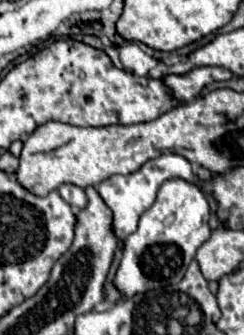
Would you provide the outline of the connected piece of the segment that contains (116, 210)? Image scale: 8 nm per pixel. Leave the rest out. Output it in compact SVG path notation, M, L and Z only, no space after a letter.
M166 153L166 155L160 155L152 161L148 161L142 169L138 169L136 173L130 173L130 175L112 175L110 179L102 181L98 185L98 193L100 197L104 199L104 203L110 207L112 211L112 231L114 235L124 241L128 235L132 235L138 227L138 219L142 217L144 211L148 211L152 205L154 205L154 199L156 199L156 191L158 187L166 181L166 179L174 179L174 177L182 177L186 181L196 181L196 175L192 173L190 169L190 163L182 157L182 155L176 155L176 153Z

